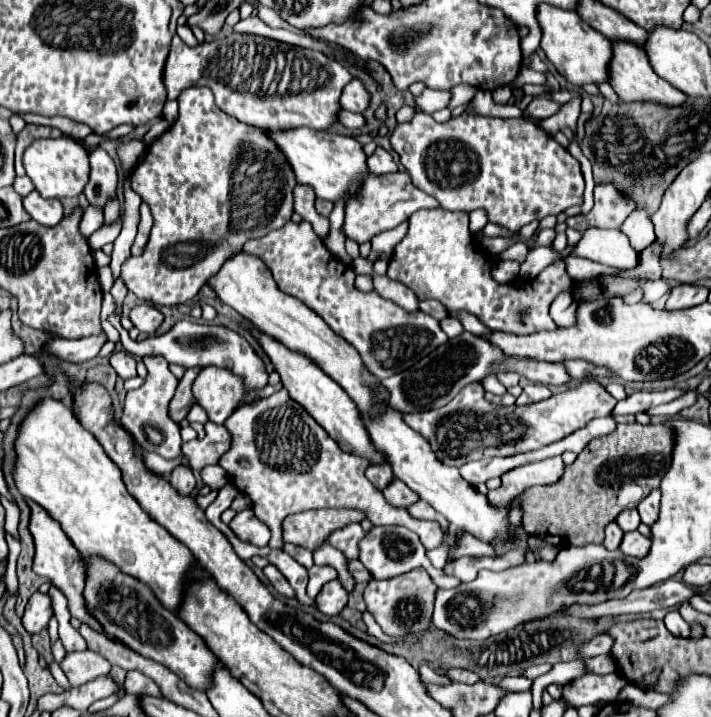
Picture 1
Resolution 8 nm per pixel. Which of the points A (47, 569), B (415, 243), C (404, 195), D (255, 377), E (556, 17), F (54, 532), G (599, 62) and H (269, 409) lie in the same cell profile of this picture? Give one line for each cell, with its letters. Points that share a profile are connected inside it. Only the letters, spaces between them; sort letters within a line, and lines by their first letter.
A F
B
C
D
E G
H

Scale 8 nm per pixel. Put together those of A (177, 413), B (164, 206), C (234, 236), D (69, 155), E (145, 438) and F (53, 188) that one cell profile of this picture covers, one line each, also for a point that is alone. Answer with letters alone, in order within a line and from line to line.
A
B C
D F
E

